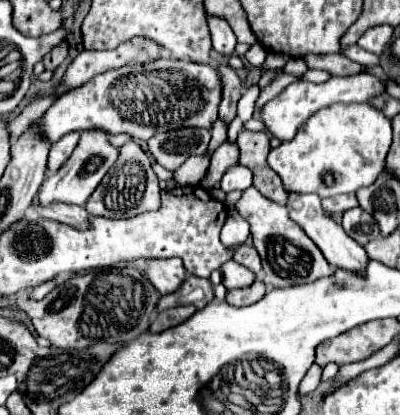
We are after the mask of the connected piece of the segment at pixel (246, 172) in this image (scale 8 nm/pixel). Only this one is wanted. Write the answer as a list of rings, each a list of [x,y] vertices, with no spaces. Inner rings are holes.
[[[244,165],[230,167],[230,169],[224,173],[222,181],[220,181],[220,187],[222,187],[224,193],[234,191],[234,189],[244,191],[244,189],[248,189],[250,185],[252,185],[252,171],[250,171],[248,167],[244,167]]]

